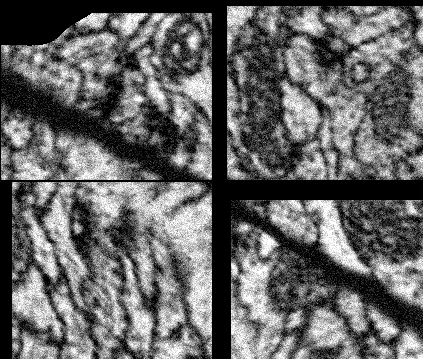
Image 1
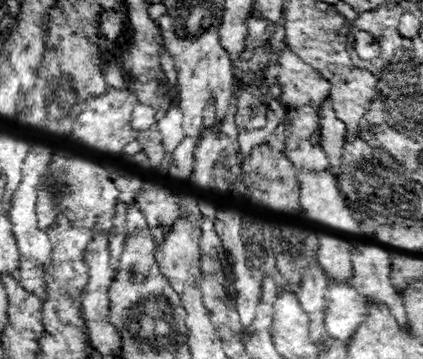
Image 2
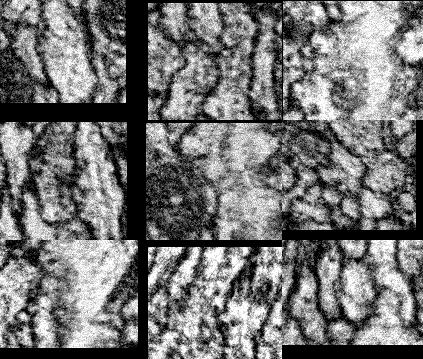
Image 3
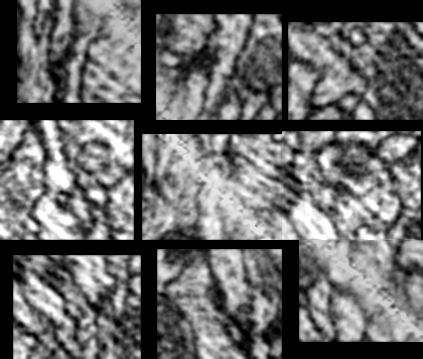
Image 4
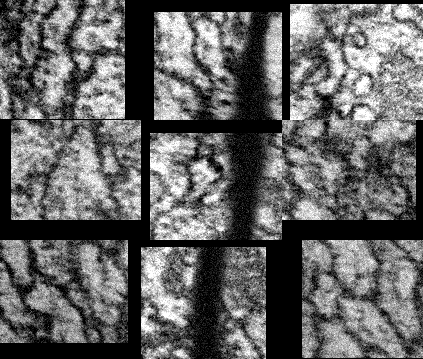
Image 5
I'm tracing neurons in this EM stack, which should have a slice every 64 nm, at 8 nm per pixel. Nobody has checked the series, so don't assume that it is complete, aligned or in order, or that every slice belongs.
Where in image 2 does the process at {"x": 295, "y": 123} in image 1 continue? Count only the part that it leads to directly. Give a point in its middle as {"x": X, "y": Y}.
{"x": 301, "y": 85}

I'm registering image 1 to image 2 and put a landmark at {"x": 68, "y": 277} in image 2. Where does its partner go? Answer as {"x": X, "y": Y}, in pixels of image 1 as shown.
{"x": 115, "y": 317}

